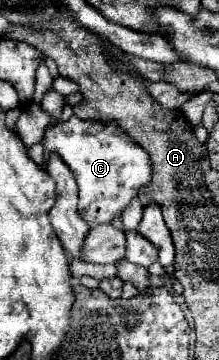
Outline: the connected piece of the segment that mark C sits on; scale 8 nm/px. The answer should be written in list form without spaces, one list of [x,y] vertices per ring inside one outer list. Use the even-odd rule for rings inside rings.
[[[72,115],[68,121],[46,129],[44,147],[46,157],[50,151],[58,151],[62,161],[74,173],[80,187],[78,213],[90,229],[110,225],[116,217],[120,217],[128,203],[138,195],[140,187],[146,187],[152,177],[150,155],[114,123],[84,121]]]

